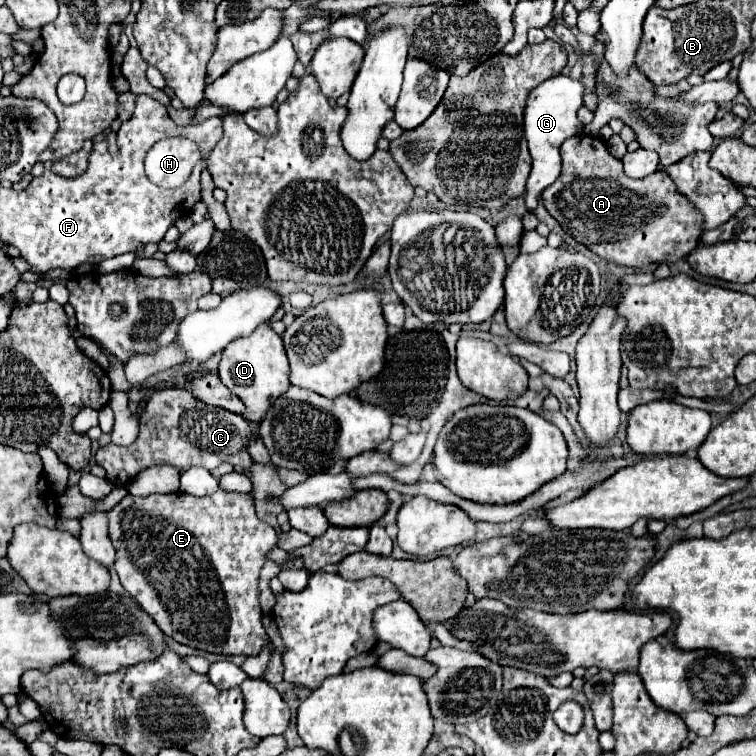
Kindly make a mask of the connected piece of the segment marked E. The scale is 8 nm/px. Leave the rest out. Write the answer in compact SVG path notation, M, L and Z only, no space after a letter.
M218 490L202 498L184 492L152 494L148 498L126 496L108 512L108 518L110 538L116 548L116 574L166 636L190 648L224 656L258 656L270 644L262 626L258 574L266 562L266 554L276 546L278 532L258 520L252 494Z

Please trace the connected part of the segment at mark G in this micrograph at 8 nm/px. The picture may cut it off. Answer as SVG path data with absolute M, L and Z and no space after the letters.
M560 74L560 76L554 76L550 80L542 82L538 88L534 88L526 100L524 134L526 134L530 156L534 160L532 172L528 178L528 188L526 188L528 210L536 208L538 196L542 194L542 190L546 190L560 176L560 146L562 146L562 142L570 136L576 136L584 128L584 124L576 116L576 110L582 106L582 94L584 94L582 80L572 80L564 74Z

